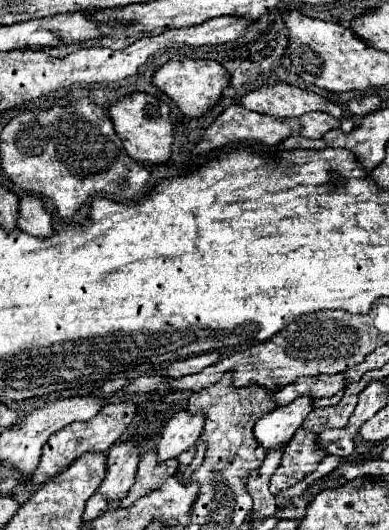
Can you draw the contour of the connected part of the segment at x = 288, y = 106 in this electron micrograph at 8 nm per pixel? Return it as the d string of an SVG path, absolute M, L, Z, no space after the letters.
M275 83L265 85L257 91L247 93L239 99L239 103L251 111L271 115L275 119L287 119L287 117L301 117L311 111L323 111L333 115L335 119L343 119L343 111L339 105L327 101L325 97L303 91L299 87L287 85L287 83Z

